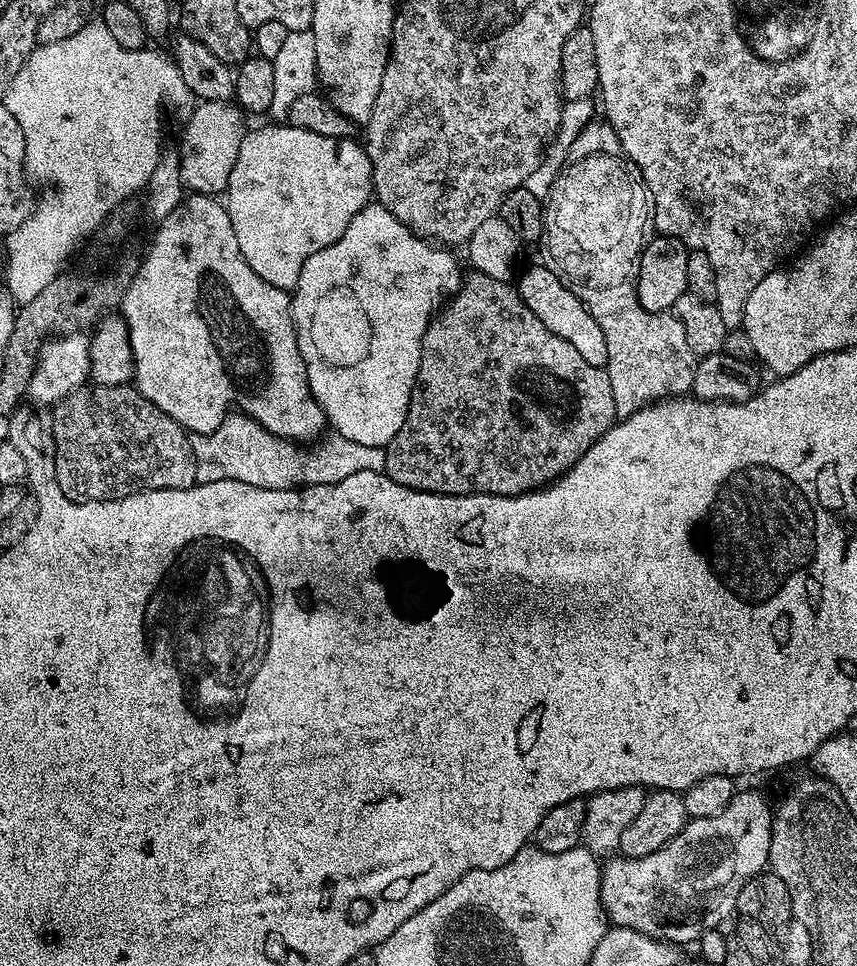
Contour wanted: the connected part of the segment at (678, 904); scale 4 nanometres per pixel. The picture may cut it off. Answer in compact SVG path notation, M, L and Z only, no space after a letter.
M737 791L732 801L710 818L689 819L684 828L654 854L646 858L630 858L616 854L600 870L600 901L604 914L615 927L638 930L655 940L668 940L677 946L699 941L703 932L721 927L720 923L735 913L738 890L746 882L757 879L769 867L768 855L772 841L772 818L768 800L760 792Z

